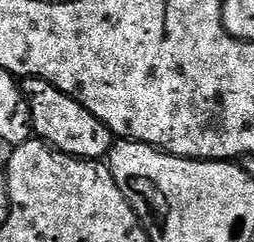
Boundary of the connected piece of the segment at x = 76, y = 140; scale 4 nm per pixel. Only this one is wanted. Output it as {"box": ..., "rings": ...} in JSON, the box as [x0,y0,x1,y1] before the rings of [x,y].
{"box":[23,80,113,162],"rings":[[[24,80],[23,90],[29,99],[31,127],[38,140],[46,141],[52,149],[58,149],[70,157],[82,157],[84,161],[102,162],[110,154],[113,144],[111,129],[105,127],[105,123],[101,123],[97,115],[77,103],[77,99],[57,91],[57,87],[53,87],[48,81]]]}

